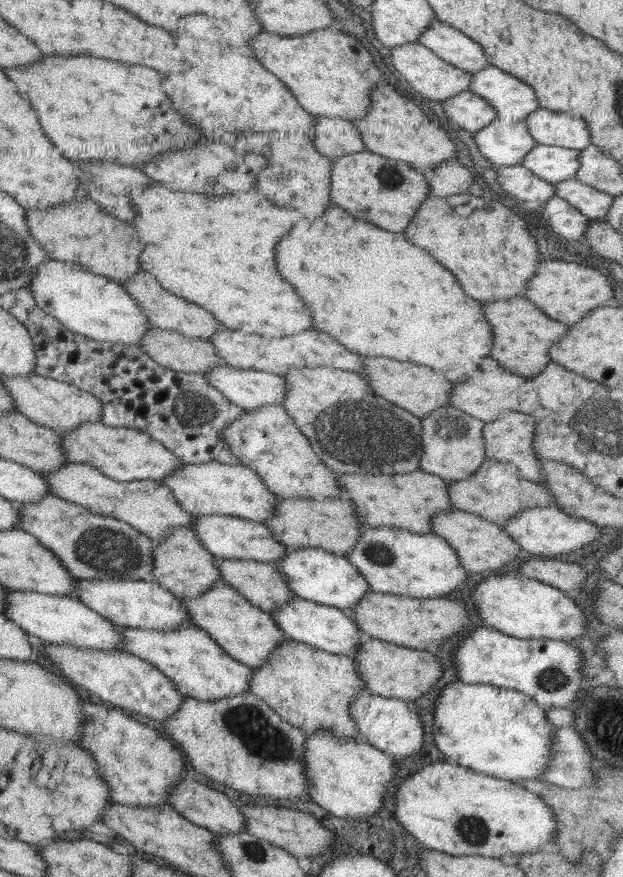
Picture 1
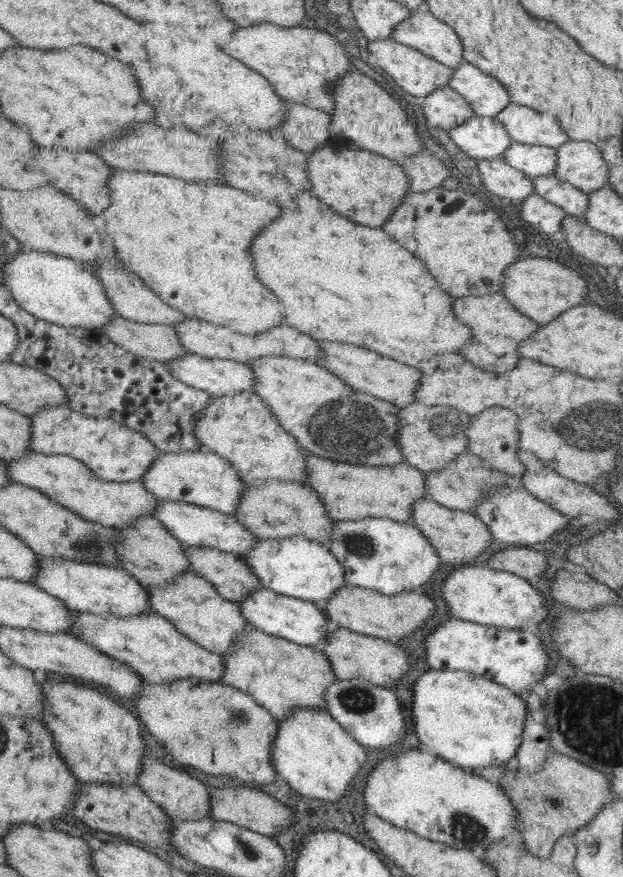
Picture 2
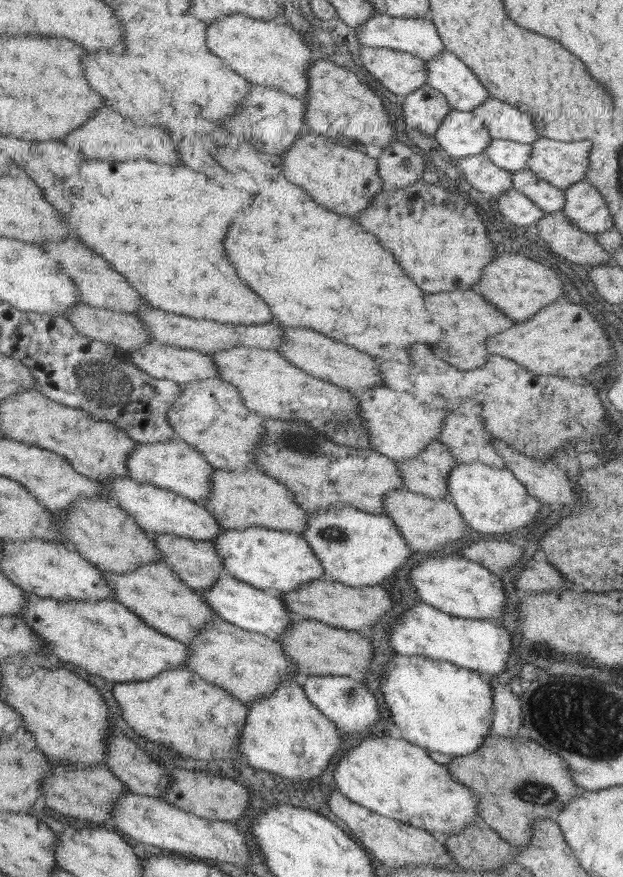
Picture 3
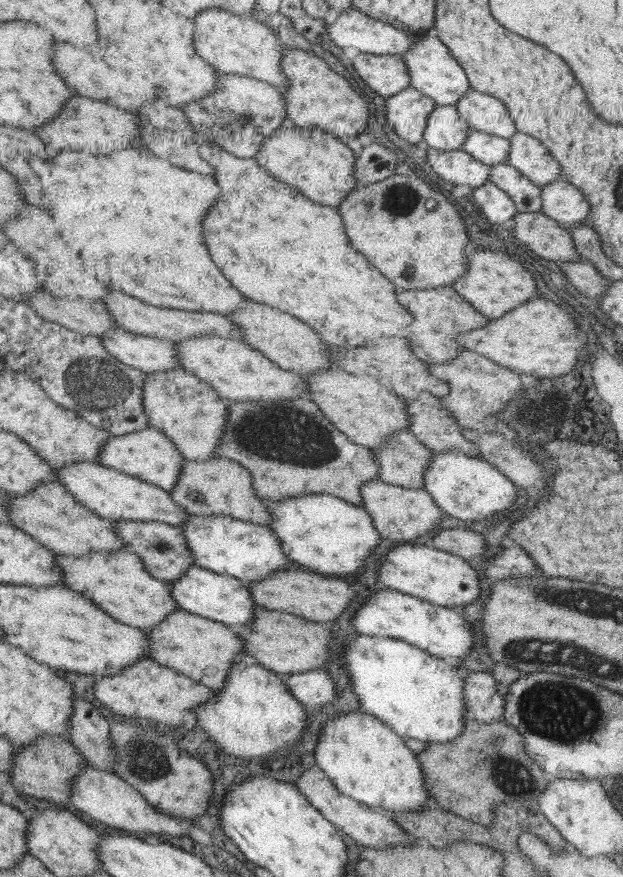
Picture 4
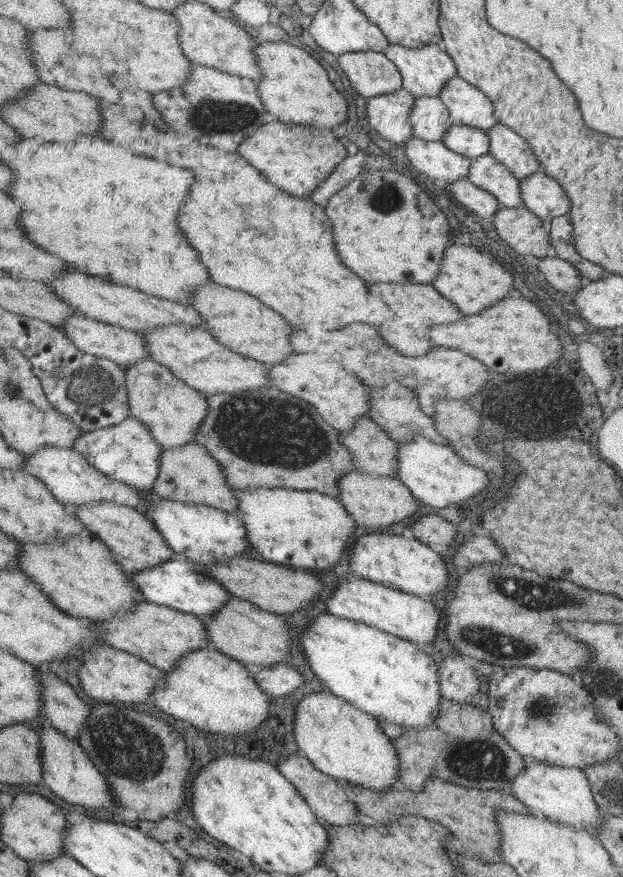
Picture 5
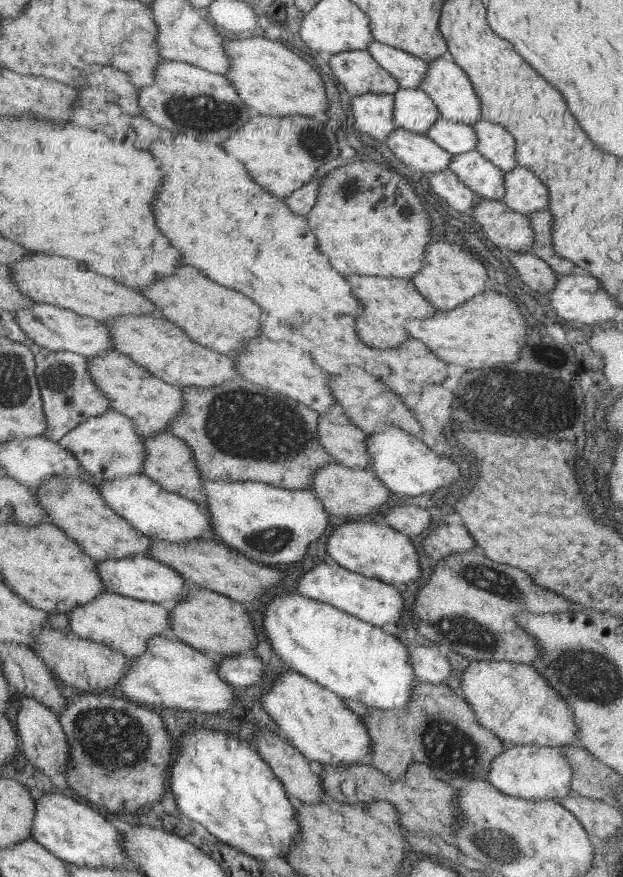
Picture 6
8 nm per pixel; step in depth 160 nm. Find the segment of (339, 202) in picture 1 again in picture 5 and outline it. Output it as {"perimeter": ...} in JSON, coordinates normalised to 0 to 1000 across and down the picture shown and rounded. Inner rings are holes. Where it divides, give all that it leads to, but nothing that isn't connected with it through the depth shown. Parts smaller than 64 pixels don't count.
{"perimeter":[[[429,135],[425,139],[409,148],[403,155],[396,155],[393,161],[384,163],[380,176],[393,180],[395,185],[408,190],[424,203],[432,203],[435,209],[451,212],[451,217],[461,221],[474,221],[474,225],[496,226],[507,212],[531,200],[535,190],[541,190],[544,185],[555,179],[551,166],[535,157],[535,166],[525,164],[528,160],[518,155],[515,148],[506,148],[501,143],[470,143],[453,140],[440,136]]]}

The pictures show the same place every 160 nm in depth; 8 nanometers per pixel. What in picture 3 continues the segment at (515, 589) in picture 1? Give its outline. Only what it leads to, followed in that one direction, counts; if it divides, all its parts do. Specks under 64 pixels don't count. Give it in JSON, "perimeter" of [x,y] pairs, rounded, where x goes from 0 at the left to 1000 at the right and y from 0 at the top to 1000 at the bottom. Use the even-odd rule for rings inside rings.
{"perimeter":[[[692,632],[657,651],[657,666],[676,686],[734,705],[798,708],[814,698],[807,664],[780,647],[745,637],[737,632]]]}

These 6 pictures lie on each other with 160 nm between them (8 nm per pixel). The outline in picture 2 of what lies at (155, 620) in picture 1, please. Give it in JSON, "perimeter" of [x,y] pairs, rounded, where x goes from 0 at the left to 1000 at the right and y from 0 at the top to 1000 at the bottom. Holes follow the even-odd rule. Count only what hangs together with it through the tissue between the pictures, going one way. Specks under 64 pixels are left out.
{"perimeter":[[[63,635],[61,652],[51,657],[56,668],[85,678],[114,698],[140,698],[159,701],[217,702],[236,699],[238,675],[215,658],[193,645],[162,645],[148,641],[120,641],[109,636]]]}

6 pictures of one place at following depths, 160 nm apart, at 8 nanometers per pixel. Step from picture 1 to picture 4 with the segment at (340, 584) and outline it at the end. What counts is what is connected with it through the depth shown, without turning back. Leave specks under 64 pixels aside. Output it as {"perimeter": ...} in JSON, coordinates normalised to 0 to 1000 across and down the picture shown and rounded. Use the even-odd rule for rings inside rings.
{"perimeter":[[[302,585],[299,595],[286,602],[299,613],[313,647],[364,655],[393,665],[424,661],[443,650],[474,648],[474,641],[456,631],[443,609],[425,599],[352,586],[319,588]]]}

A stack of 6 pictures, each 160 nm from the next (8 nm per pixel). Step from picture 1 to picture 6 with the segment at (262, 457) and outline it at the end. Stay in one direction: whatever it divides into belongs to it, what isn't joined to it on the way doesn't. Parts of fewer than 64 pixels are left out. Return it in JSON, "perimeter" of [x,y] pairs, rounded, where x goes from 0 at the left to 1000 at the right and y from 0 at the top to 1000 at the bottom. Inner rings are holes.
{"perimeter":[[[170,399],[156,406],[140,407],[140,413],[144,430],[161,447],[177,456],[178,466],[210,478],[228,499],[244,497],[247,493],[265,491],[270,481],[279,479],[278,475],[284,475],[291,465],[295,465],[289,441],[249,431],[196,401]]]}

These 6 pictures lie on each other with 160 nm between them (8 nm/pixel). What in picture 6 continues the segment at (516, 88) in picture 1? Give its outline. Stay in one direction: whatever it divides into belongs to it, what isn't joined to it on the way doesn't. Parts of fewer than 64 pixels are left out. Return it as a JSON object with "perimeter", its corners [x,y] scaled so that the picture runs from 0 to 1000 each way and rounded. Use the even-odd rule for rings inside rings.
{"perimeter":[[[599,46],[587,57],[612,78],[634,89],[644,101],[669,101],[685,82],[689,71],[647,59],[647,57]]]}

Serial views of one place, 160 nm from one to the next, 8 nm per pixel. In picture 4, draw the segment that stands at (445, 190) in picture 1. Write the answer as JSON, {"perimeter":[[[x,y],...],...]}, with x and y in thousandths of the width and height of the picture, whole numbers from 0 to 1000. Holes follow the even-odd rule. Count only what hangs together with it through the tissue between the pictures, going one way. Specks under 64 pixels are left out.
{"perimeter":[[[602,163],[579,169],[579,174],[570,180],[567,188],[567,198],[575,212],[632,200],[637,185],[637,178],[612,164]]]}

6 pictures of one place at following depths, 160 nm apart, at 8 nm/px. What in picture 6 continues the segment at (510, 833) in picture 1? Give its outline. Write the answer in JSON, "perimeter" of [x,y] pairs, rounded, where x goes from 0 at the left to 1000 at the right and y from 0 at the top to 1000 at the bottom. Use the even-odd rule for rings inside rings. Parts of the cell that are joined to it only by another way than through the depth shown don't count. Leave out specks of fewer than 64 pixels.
{"perimeter":[[[467,763],[435,777],[435,784],[419,792],[419,803],[449,837],[502,872],[584,871],[592,867],[587,828],[546,795]]]}

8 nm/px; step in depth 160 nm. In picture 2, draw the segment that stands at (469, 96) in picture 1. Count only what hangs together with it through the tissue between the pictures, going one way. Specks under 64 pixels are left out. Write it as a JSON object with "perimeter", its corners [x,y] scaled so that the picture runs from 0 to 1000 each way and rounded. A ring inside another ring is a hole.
{"perimeter":[[[724,99],[700,100],[679,115],[682,144],[724,149],[761,130],[753,117]]]}

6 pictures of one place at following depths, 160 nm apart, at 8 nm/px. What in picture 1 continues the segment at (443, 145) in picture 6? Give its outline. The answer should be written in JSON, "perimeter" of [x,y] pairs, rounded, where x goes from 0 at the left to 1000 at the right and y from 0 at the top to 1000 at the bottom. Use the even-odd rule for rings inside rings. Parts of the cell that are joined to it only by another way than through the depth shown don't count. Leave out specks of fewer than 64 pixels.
{"perimeter":[[[860,165],[836,181],[836,189],[886,211],[920,204],[929,193],[929,172],[897,166]]]}

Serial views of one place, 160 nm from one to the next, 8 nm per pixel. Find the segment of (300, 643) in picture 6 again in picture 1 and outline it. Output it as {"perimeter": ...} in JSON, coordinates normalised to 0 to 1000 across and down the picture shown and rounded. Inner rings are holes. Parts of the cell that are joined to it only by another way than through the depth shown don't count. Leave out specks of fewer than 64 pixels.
{"perimeter":[[[727,778],[705,789],[697,813],[697,848],[717,869],[822,892],[867,889],[883,869],[888,828],[875,820],[875,807],[838,789]]]}

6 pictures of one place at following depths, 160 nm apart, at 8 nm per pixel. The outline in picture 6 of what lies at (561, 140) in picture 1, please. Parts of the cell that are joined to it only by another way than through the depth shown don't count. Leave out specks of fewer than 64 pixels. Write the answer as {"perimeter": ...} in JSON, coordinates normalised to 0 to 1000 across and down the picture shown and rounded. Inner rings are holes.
{"perimeter":[[[705,65],[689,71],[685,82],[671,100],[698,117],[706,135],[745,143],[758,143],[772,136],[770,119],[751,87],[724,68]]]}

